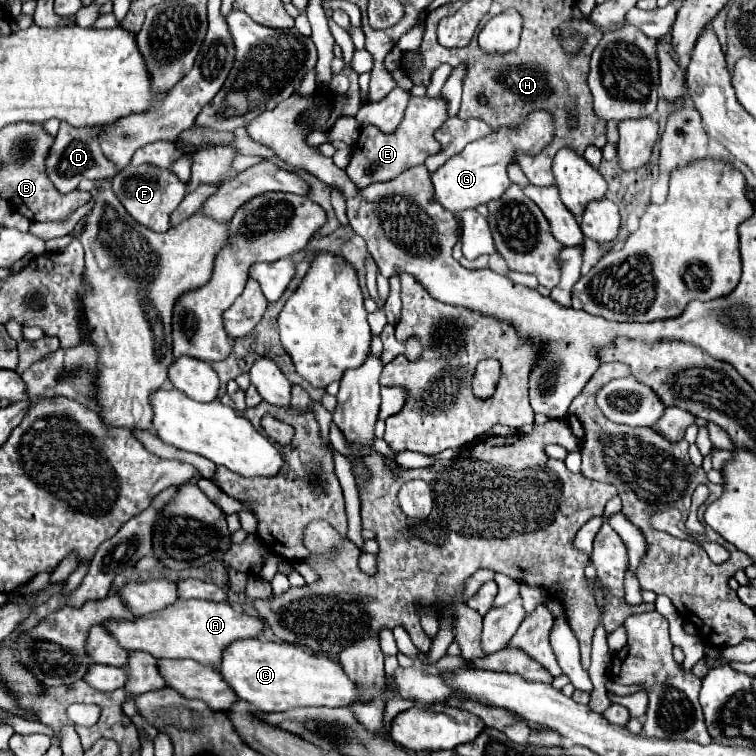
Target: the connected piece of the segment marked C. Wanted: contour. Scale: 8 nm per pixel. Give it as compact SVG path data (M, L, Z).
M259 638L235 640L223 650L217 670L237 698L247 700L257 712L281 712L299 706L335 708L353 704L355 700L369 700L369 696L359 694L339 662L321 654L309 654L285 642L265 642Z

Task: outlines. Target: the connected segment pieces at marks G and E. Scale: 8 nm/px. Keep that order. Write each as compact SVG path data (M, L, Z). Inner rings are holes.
M533 110L517 126L501 126L491 134L467 144L461 154L449 158L437 172L431 174L437 202L441 202L451 212L459 212L501 198L503 192L513 184L507 174L509 164L517 162L517 154L537 156L543 152L553 142L553 124L555 120L547 110Z
M439 94L435 98L423 96L423 98L411 98L409 100L409 110L405 112L403 122L399 124L399 128L391 134L381 132L377 126L363 126L359 140L355 142L355 146L359 146L359 158L353 156L349 166L347 166L347 174L349 178L365 188L373 182L387 182L397 178L399 174L403 174L405 170L423 164L425 158L429 154L435 154L439 150L437 140L433 138L433 132L449 118L447 114L447 100Z

